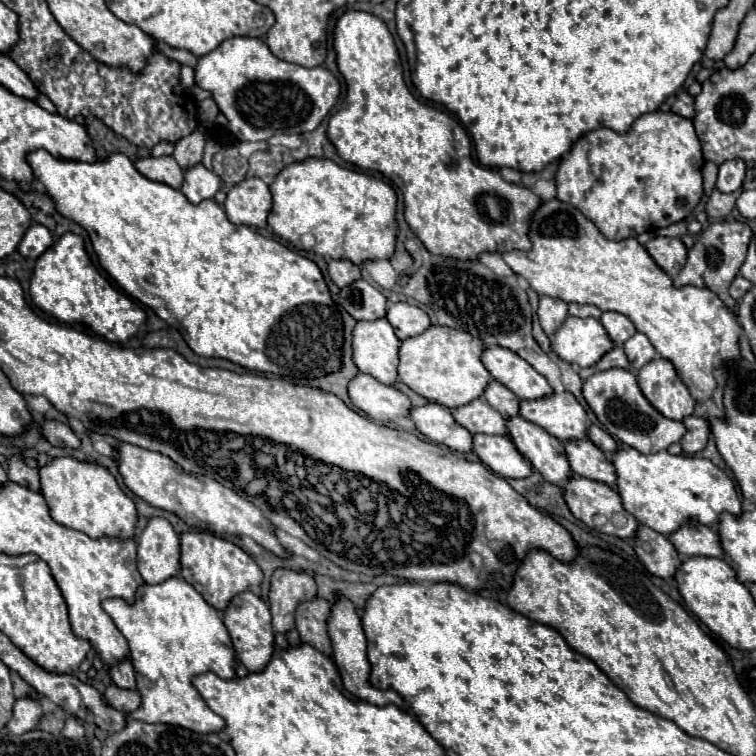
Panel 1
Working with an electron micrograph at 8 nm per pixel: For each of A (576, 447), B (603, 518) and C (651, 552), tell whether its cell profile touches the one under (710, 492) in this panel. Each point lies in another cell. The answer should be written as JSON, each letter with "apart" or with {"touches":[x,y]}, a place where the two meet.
{"A":{"touches":[615,471]},"B":{"touches":[625,508]},"C":{"touches":[654,530]}}

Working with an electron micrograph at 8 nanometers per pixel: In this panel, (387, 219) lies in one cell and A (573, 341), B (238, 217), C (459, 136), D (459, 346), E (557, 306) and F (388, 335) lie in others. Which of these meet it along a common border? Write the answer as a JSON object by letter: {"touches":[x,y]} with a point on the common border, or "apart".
{"A":"apart","B":{"touches":[270,206]},"C":{"touches":[373,172]},"D":"apart","E":"apart","F":"apart"}

